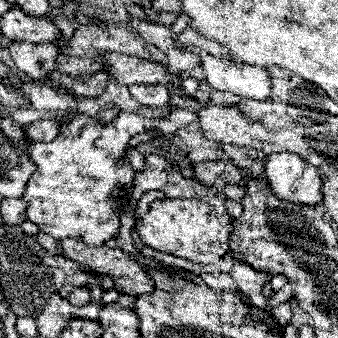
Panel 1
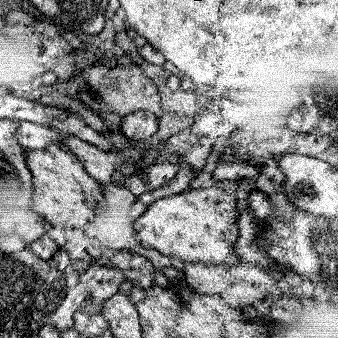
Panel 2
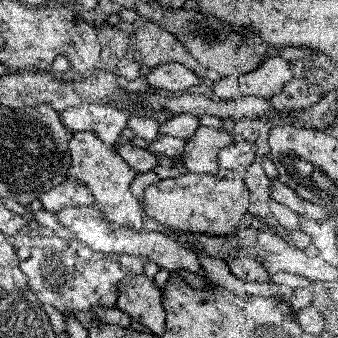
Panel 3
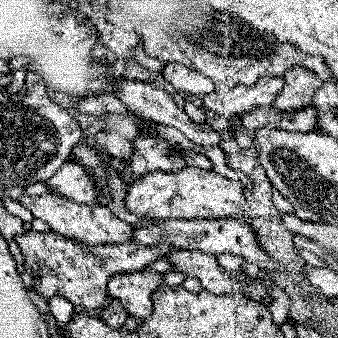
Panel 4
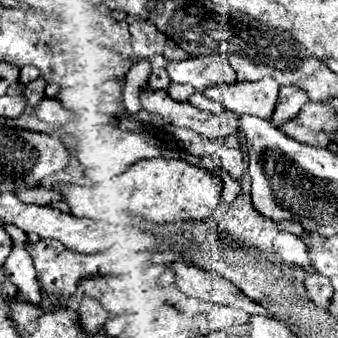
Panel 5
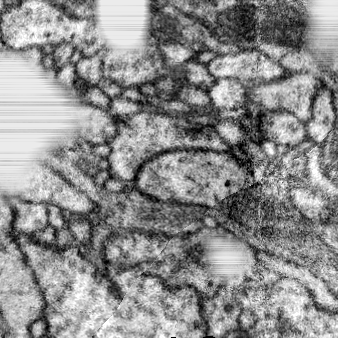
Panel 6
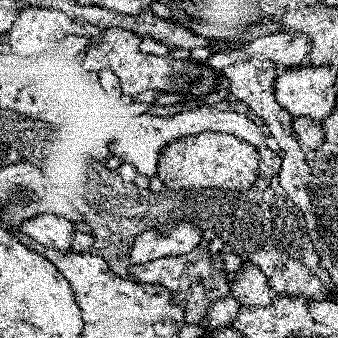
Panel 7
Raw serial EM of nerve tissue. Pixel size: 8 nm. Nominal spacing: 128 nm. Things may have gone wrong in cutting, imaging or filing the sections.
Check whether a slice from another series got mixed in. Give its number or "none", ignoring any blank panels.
none

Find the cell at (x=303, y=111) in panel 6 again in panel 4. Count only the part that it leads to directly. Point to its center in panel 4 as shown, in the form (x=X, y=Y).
(x=229, y=102)

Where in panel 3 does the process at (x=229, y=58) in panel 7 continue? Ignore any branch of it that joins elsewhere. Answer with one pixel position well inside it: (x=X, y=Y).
(x=174, y=76)

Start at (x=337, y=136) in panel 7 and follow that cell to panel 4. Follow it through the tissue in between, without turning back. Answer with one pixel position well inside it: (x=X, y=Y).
(x=298, y=94)

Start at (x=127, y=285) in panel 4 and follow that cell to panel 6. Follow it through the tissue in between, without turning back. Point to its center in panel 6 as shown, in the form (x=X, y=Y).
(x=129, y=249)

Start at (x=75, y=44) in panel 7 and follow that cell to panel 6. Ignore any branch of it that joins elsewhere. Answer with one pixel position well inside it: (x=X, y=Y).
(x=63, y=53)

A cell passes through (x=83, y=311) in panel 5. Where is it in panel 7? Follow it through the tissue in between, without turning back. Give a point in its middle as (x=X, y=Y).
(x=189, y=275)

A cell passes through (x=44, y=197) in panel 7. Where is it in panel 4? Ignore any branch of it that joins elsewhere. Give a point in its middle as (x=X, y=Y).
(x=91, y=225)

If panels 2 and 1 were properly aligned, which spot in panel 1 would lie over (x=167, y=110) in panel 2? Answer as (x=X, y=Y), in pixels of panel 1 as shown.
(x=178, y=75)

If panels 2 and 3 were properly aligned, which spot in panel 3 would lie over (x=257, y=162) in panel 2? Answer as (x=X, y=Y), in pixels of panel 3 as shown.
(x=254, y=143)

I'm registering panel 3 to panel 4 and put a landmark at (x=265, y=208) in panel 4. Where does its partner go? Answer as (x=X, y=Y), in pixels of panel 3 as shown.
(x=268, y=208)

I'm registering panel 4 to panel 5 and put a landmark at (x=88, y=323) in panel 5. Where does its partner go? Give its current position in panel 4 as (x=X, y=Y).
(x=115, y=312)

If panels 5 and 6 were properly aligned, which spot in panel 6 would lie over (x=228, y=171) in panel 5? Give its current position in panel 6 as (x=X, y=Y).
(x=256, y=166)

